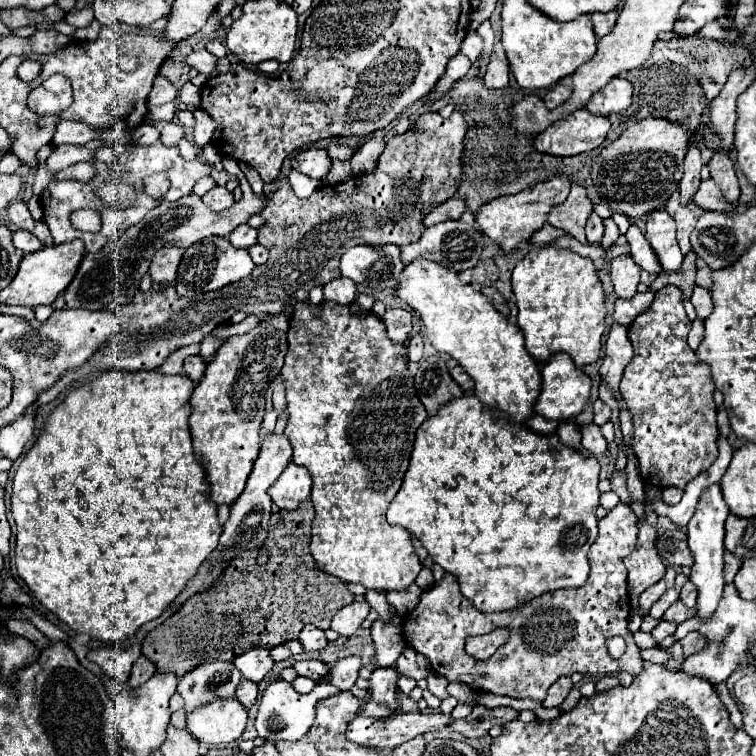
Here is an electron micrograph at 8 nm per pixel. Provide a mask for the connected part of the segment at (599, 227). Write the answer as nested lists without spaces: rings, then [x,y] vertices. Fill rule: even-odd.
[[[592,213],[588,217],[588,223],[586,223],[586,239],[588,239],[588,243],[600,243],[602,241],[602,233],[604,233],[602,219],[596,213]]]

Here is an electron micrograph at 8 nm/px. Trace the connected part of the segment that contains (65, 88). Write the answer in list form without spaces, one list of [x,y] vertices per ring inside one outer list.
[[[63,75],[48,77],[28,95],[28,109],[38,115],[58,115],[72,105],[72,87]]]

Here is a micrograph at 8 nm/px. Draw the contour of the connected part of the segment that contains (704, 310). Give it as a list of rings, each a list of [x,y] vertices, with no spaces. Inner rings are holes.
[[[694,287],[694,293],[690,297],[696,313],[700,319],[706,319],[710,313],[712,313],[712,295],[708,289],[704,287]]]

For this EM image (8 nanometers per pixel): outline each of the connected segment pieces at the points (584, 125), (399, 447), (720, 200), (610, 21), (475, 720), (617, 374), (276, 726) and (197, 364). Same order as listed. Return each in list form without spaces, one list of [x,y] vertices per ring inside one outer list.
[[[586,109],[560,119],[536,135],[534,147],[548,155],[580,155],[600,147],[610,129],[610,121],[604,115],[594,115]]]
[[[296,303],[288,331],[288,353],[282,367],[286,379],[288,425],[286,435],[292,443],[296,465],[304,465],[312,479],[312,505],[316,517],[312,521],[310,553],[328,575],[344,583],[360,583],[374,591],[402,591],[412,585],[422,569],[414,553],[410,533],[404,527],[386,521],[386,509],[402,485],[408,469],[414,435],[428,417],[424,405],[416,397],[414,381],[408,371],[406,347],[386,337],[384,323],[356,303]]]
[[[712,179],[708,181],[702,181],[698,191],[694,193],[694,199],[692,203],[704,211],[734,211],[736,205],[728,205],[726,207],[726,201],[724,197],[720,195],[720,189],[716,187],[716,183]]]
[[[612,11],[610,13],[592,13],[590,17],[592,17],[592,23],[594,23],[594,33],[600,39],[612,29],[612,25],[616,23],[618,13],[612,13]]]
[[[474,705],[472,713],[464,719],[454,719],[448,727],[464,737],[484,737],[488,735],[490,727],[494,725],[504,725],[506,721],[516,719],[516,711],[508,707],[498,707],[498,709],[486,709],[480,705]]]
[[[614,321],[606,339],[606,357],[600,367],[600,375],[610,385],[614,397],[618,397],[618,383],[622,379],[622,371],[632,361],[632,357],[634,349],[628,341],[628,327]]]
[[[276,679],[272,681],[264,695],[262,695],[262,701],[260,701],[260,707],[258,707],[258,717],[256,717],[256,731],[262,739],[266,741],[280,741],[280,739],[290,739],[290,741],[296,741],[296,739],[302,739],[304,733],[308,733],[308,729],[312,727],[314,723],[314,707],[320,699],[324,697],[330,697],[338,693],[336,687],[328,685],[328,683],[318,683],[314,687],[312,693],[298,693],[294,689],[292,683],[284,681],[284,679]]]
[[[200,355],[186,357],[186,361],[184,361],[184,371],[186,371],[186,375],[188,375],[194,383],[198,383],[198,381],[204,377],[206,363],[202,361],[202,357],[200,357]]]

